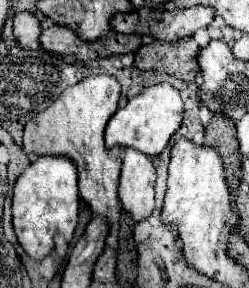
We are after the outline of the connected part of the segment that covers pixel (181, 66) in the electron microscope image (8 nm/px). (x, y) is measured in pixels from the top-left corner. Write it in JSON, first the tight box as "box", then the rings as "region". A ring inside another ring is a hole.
{"box":[135,38,199,82],"region":[[[183,38],[179,42],[159,42],[143,44],[135,54],[135,66],[141,70],[165,72],[181,78],[183,82],[193,82],[199,74],[197,64],[199,44],[195,38]]]}

